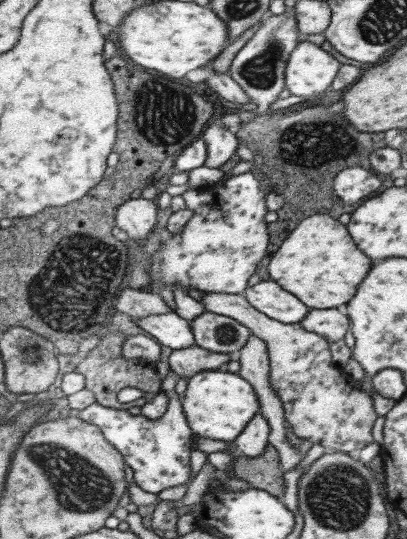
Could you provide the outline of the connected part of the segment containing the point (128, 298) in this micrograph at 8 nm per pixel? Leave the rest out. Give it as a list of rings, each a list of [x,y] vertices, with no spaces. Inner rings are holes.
[[[123,285],[115,297],[113,311],[120,311],[129,316],[140,314],[152,316],[171,310],[156,293],[148,291],[144,294],[140,290],[129,289]]]

